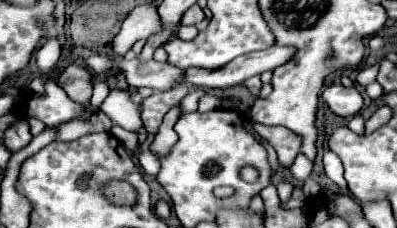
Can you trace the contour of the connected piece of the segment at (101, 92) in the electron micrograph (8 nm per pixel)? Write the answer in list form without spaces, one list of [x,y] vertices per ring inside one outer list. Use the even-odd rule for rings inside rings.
[[[100,78],[98,82],[94,82],[94,94],[92,94],[92,100],[90,100],[92,110],[102,104],[102,100],[108,96],[108,92],[110,92],[110,88],[108,88],[108,80],[106,78]]]

